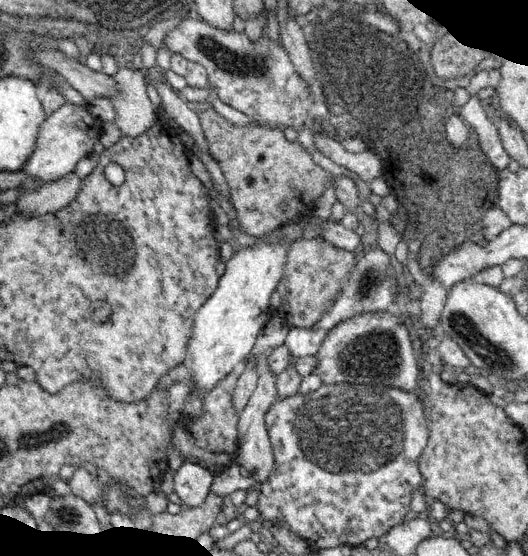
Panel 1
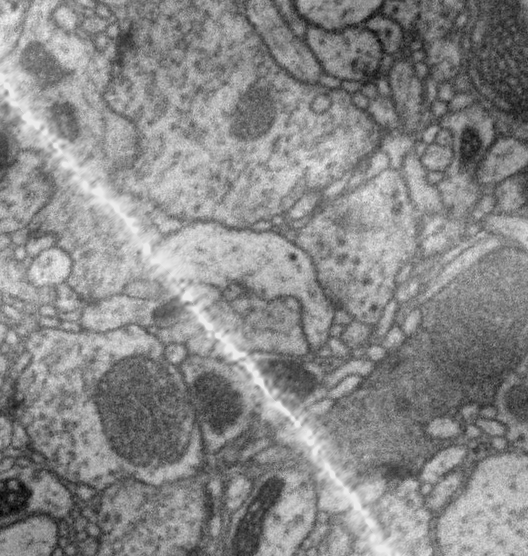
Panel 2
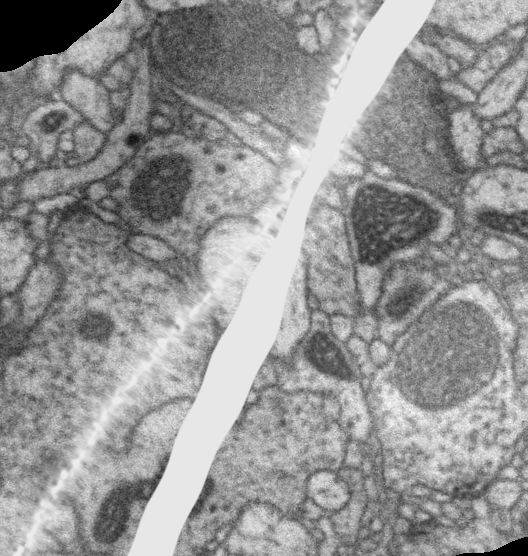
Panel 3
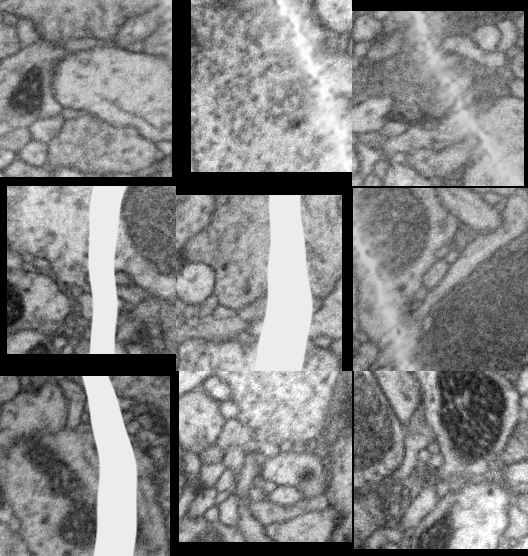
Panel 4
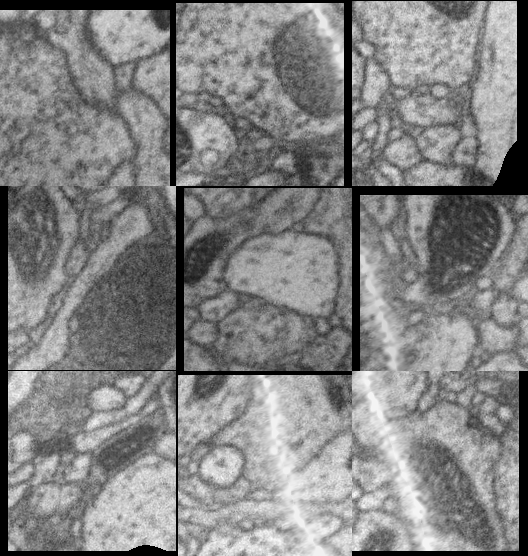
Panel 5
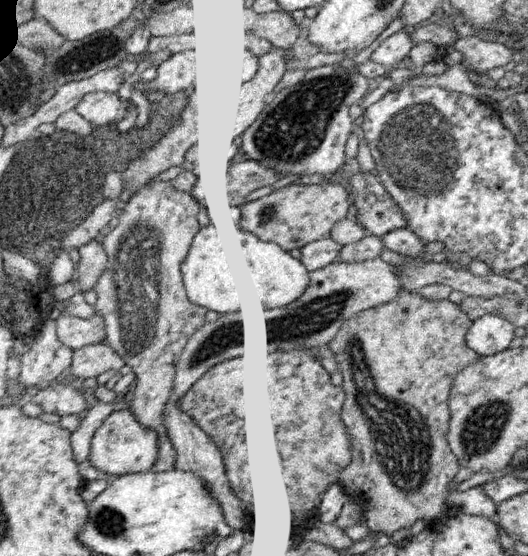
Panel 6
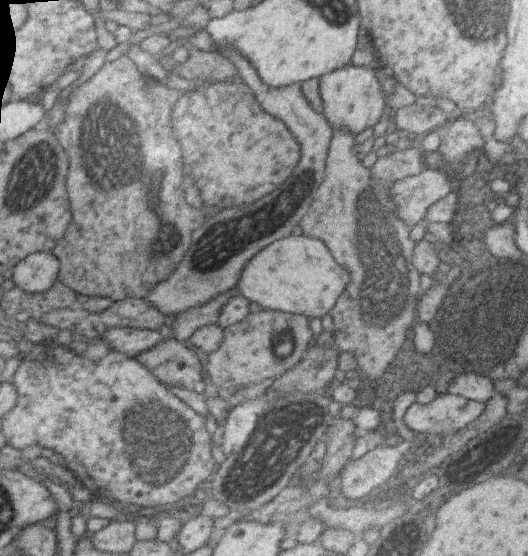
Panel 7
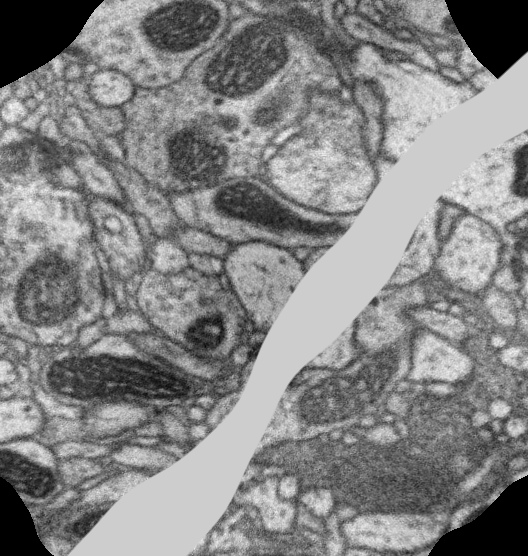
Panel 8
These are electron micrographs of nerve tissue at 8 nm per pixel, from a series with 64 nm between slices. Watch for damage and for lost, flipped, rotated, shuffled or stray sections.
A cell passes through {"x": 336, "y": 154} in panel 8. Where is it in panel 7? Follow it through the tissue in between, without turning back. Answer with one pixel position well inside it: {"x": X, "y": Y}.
{"x": 235, "y": 152}

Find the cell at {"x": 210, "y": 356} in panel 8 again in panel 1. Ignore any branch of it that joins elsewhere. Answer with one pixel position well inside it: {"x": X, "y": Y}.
{"x": 316, "y": 275}

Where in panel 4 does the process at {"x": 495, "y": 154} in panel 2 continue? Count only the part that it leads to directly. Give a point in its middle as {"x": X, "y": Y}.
{"x": 311, "y": 530}

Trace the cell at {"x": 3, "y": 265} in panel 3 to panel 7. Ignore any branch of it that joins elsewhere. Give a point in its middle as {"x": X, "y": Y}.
{"x": 352, "y": 100}

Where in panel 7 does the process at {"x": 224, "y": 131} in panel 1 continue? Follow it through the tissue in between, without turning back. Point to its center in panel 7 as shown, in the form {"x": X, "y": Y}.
{"x": 355, "y": 217}

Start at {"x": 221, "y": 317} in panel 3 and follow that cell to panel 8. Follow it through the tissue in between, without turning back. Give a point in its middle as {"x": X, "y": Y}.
{"x": 270, "y": 285}

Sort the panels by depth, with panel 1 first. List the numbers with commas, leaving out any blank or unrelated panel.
1, 2, 3, 4, 5, 6, 7, 8

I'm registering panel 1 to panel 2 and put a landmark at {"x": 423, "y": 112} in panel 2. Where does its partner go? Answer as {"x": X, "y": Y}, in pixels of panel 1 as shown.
{"x": 149, "y": 80}

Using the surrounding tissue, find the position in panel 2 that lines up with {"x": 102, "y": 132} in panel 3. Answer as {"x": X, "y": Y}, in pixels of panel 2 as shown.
{"x": 443, "y": 176}

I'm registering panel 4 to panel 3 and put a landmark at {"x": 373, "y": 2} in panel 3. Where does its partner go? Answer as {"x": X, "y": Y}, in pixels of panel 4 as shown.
{"x": 486, "y": 105}

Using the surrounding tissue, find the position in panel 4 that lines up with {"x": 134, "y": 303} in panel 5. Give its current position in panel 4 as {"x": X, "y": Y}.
{"x": 486, "y": 307}

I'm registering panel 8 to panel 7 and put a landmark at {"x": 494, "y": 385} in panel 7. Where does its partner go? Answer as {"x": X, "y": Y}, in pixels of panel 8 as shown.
{"x": 328, "y": 527}

